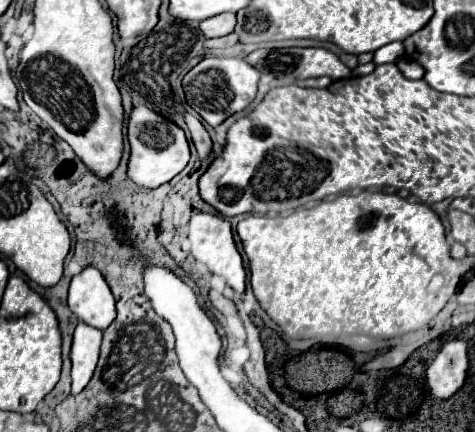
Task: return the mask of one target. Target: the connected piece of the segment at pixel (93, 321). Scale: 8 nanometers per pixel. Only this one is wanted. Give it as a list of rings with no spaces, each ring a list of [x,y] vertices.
[[[95,267],[83,269],[83,273],[71,279],[69,309],[79,321],[105,331],[117,317],[115,297],[103,275]]]

